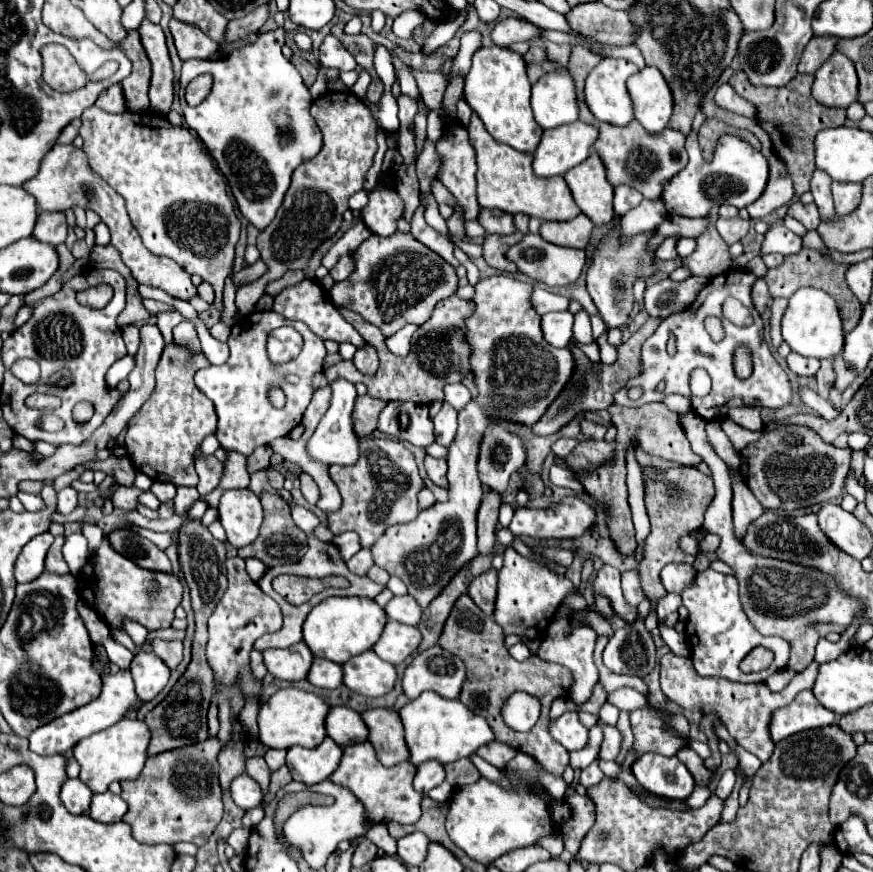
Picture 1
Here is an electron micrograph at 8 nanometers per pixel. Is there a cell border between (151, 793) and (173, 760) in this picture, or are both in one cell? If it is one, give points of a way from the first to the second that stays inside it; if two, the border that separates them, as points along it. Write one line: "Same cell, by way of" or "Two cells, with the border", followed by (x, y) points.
Same cell, by way of (166, 779)

